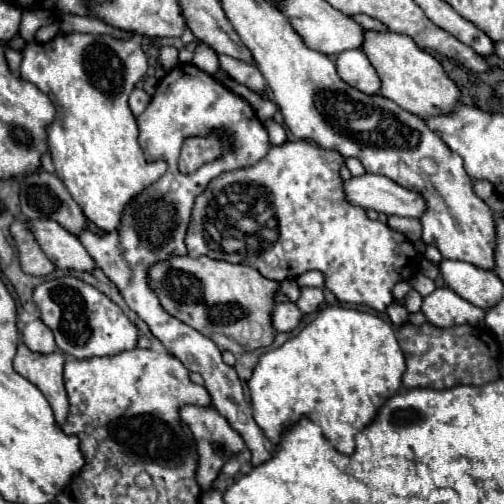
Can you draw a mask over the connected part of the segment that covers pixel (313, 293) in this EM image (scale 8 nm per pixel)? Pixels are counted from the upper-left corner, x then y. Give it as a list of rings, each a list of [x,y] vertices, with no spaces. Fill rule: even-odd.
[[[301,288],[301,296],[297,298],[297,308],[303,314],[313,314],[325,302],[321,288]]]

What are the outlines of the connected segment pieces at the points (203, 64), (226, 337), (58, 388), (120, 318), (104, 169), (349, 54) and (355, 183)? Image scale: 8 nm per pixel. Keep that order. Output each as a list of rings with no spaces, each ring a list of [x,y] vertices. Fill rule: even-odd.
[[[205,42],[197,44],[191,62],[197,68],[201,68],[203,72],[207,72],[207,74],[215,74],[219,70],[219,56],[217,56],[217,52],[211,46],[207,46]]]
[[[173,256],[171,260],[155,264],[149,276],[161,306],[171,316],[211,338],[219,350],[243,354],[273,342],[275,330],[269,314],[273,296],[279,292],[279,282],[263,278],[255,268],[213,260],[209,256]]]
[[[25,344],[17,346],[17,356],[13,362],[15,370],[45,394],[55,412],[55,422],[59,426],[65,422],[69,412],[67,392],[63,386],[63,364],[65,356],[61,352],[41,356],[27,350]]]
[[[63,276],[39,284],[33,290],[33,302],[41,312],[41,320],[55,334],[59,350],[73,358],[81,360],[91,356],[115,356],[137,346],[137,328],[129,322],[123,310],[103,292],[75,276]]]
[[[61,32],[57,34],[57,38],[45,44],[29,42],[21,50],[21,80],[35,84],[49,98],[51,94],[55,96],[57,114],[55,120],[47,126],[47,142],[55,164],[55,174],[63,180],[63,184],[67,186],[73,200],[81,206],[87,220],[103,232],[113,232],[119,226],[121,212],[129,204],[129,200],[143,192],[143,188],[159,180],[167,170],[165,162],[145,162],[143,150],[137,142],[137,122],[127,104],[127,98],[133,92],[135,84],[147,72],[147,56],[141,44],[141,34],[131,34],[131,38],[121,40],[109,34],[93,36],[81,32]]]
[[[345,50],[335,60],[337,74],[349,86],[361,90],[363,94],[377,94],[381,80],[361,50]]]
[[[365,174],[359,178],[343,180],[345,200],[365,210],[377,210],[387,216],[411,216],[419,218],[425,210],[421,194],[407,190],[385,176]]]

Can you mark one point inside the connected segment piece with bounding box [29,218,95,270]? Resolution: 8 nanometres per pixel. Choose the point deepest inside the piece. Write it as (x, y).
(63, 249)

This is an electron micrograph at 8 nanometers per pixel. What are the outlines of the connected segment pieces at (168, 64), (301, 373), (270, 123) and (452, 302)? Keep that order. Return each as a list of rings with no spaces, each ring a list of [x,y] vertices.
[[[163,46],[163,48],[159,50],[159,62],[161,62],[161,66],[167,68],[167,70],[171,70],[173,66],[177,66],[177,64],[179,64],[179,62],[177,62],[177,48]]]
[[[323,306],[299,334],[289,338],[279,348],[267,350],[259,356],[259,362],[253,368],[253,376],[249,380],[253,418],[271,444],[279,442],[287,426],[295,424],[299,418],[309,418],[321,428],[323,436],[337,451],[350,455],[355,450],[353,436],[375,418],[377,410],[387,398],[401,390],[403,372],[405,356],[389,322],[371,312],[359,312],[355,308]]]
[[[269,118],[269,120],[263,120],[263,124],[265,124],[265,130],[269,134],[269,142],[271,144],[283,144],[287,140],[285,128],[279,122],[275,122],[273,118]]]
[[[437,288],[433,294],[425,296],[421,312],[425,314],[429,324],[439,328],[447,328],[453,324],[485,328],[485,310],[463,300],[451,288]]]

